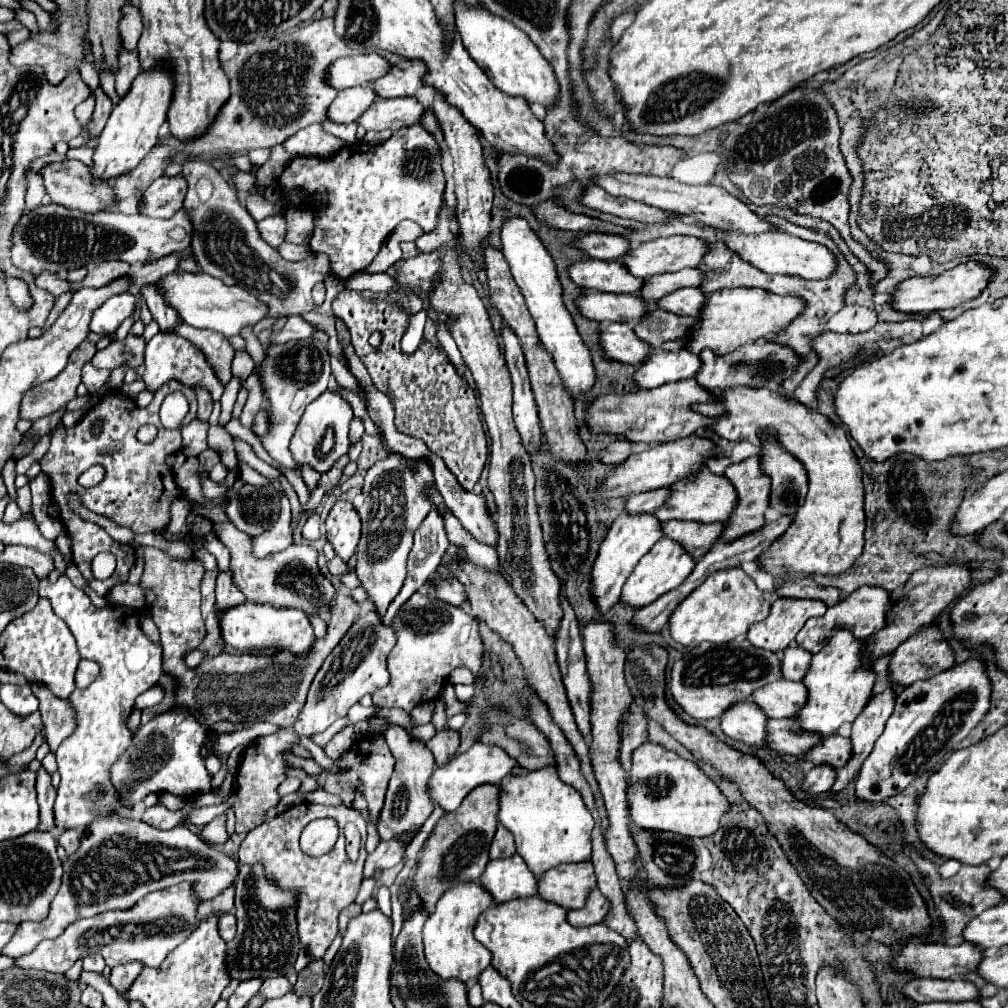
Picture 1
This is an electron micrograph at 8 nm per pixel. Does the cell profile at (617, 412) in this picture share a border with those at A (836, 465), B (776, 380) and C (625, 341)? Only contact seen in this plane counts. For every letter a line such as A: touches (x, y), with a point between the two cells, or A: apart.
A: touches (707, 414)
B: touches (703, 386)
C: apart

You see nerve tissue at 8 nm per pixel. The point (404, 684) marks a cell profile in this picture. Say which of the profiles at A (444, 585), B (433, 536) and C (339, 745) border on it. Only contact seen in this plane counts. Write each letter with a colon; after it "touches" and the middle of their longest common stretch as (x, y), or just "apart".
A: touches (451, 604)
B: touches (403, 604)
C: apart

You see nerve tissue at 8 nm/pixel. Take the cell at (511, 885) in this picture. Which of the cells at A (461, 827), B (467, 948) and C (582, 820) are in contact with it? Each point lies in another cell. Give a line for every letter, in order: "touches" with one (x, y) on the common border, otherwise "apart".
A: touches (484, 869)
B: touches (487, 890)
C: touches (527, 865)

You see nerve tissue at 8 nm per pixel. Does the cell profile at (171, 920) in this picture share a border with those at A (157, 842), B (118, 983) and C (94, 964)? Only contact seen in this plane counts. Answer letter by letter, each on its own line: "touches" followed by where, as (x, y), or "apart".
A: touches (115, 909)
B: touches (127, 962)
C: touches (98, 953)

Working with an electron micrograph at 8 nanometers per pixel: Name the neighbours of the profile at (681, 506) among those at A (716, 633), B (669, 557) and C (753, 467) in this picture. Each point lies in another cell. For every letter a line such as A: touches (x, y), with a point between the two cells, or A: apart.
A: apart
B: apart
C: touches (736, 493)

